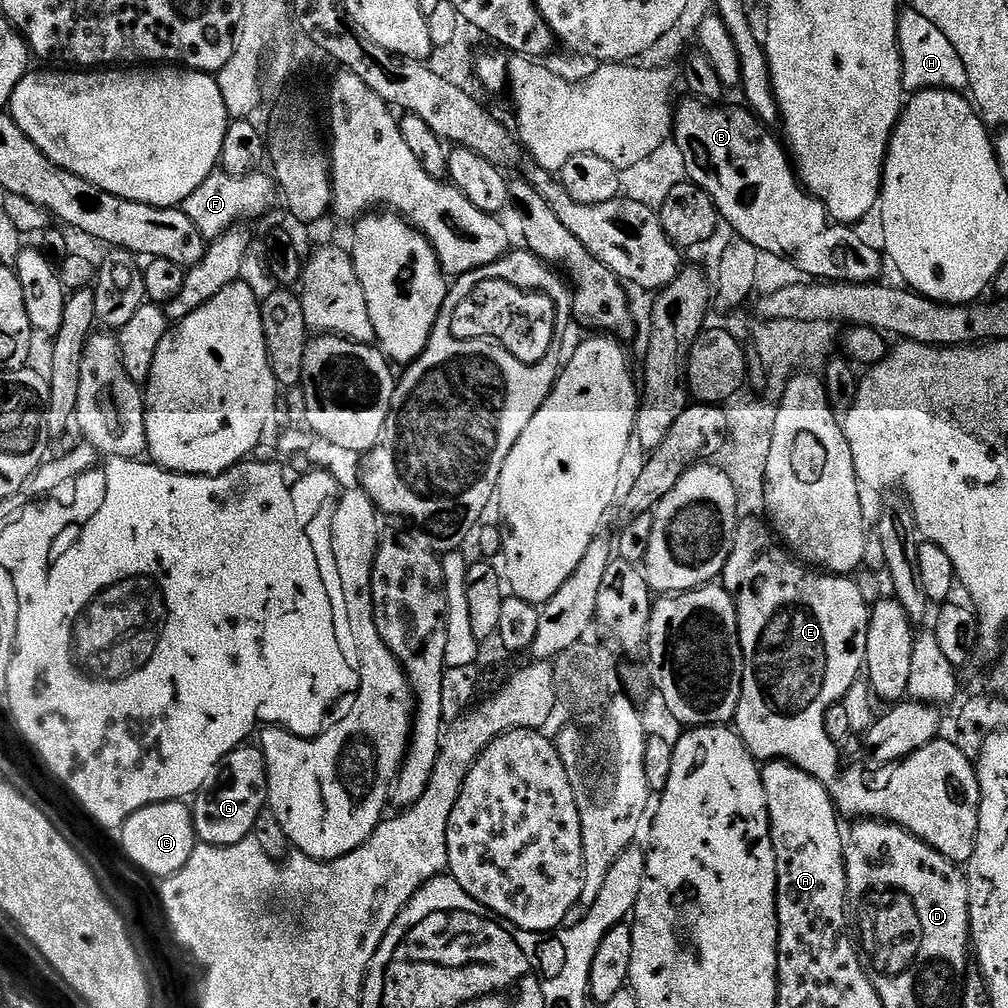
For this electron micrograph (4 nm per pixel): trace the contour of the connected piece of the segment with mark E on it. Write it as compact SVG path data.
M744 518L736 525L734 546L730 550L730 558L726 562L722 573L722 586L735 599L736 613L740 615L738 626L740 627L740 645L744 651L744 681L742 682L742 698L738 702L734 728L735 731L740 733L740 737L744 739L744 744L748 751L756 757L757 761L786 760L789 764L797 764L804 772L809 772L811 776L818 778L820 782L830 789L837 813L841 817L875 818L877 820L886 820L890 824L897 824L908 832L914 833L918 839L927 842L931 848L938 850L955 864L967 865L968 861L972 859L976 849L976 839L978 838L980 780L976 776L976 764L959 749L956 742L951 739L948 741L943 740L943 738L937 738L932 743L922 746L918 751L910 753L903 760L881 767L876 770L878 772L874 773L873 776L868 772L863 772L860 768L848 768L845 772L840 772L840 752L836 749L839 747L837 741L831 740L826 734L824 719L826 718L826 710L830 710L830 706L841 703L852 684L861 679L862 669L865 667L864 659L866 658L866 642L868 641L870 603L863 598L855 579L849 578L847 575L829 574L827 571L817 570L815 567L801 562L777 539L773 529L763 519Z

